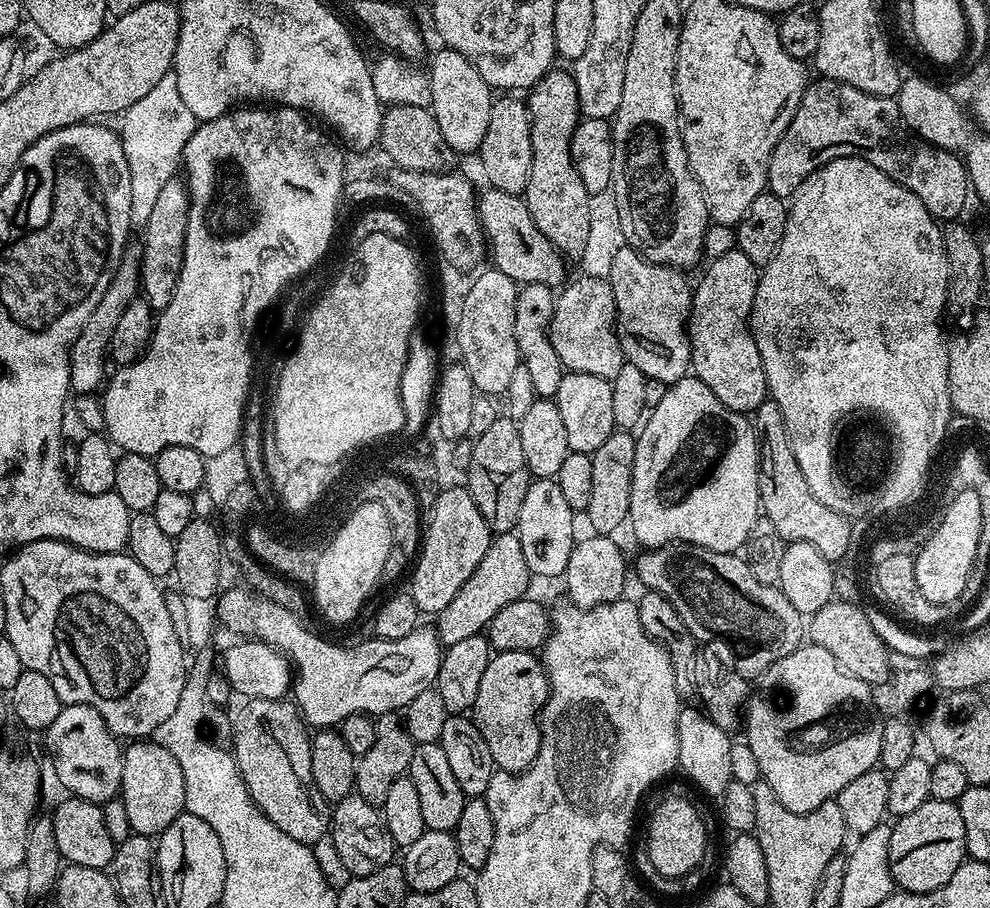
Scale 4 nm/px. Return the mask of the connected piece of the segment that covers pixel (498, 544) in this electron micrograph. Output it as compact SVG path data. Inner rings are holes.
M515 531L493 535L485 557L482 562L478 562L478 570L466 578L466 586L454 594L450 606L435 613L434 631L441 645L447 646L481 635L498 610L526 596L528 580L530 581L530 573L526 557L522 555L522 542L516 537Z

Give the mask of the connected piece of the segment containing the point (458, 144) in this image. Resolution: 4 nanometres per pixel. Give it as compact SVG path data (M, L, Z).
M447 46L441 49L441 52L433 54L432 69L428 68L426 72L432 85L430 109L442 130L442 137L455 153L479 153L482 138L486 138L486 130L490 126L493 89L489 88L482 74L478 74L478 70L474 70L474 66L458 54L458 50Z

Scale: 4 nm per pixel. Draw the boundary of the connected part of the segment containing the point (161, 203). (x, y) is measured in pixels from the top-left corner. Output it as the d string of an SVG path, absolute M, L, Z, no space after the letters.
M175 178L170 180L166 186L163 187L162 191L159 193L159 197L155 200L155 205L153 210L151 210L150 218L147 219L144 228L142 229L142 235L144 235L144 256L142 252L142 257L140 261L140 286L143 295L146 297L148 305L152 307L153 310L159 310L165 308L170 302L170 298L174 294L174 290L178 286L178 274L182 270L182 262L184 261L184 243L186 242L186 218L188 217L188 186L183 179Z

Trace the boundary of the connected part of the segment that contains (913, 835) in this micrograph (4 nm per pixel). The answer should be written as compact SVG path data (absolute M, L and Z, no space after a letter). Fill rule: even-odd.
M929 799L918 806L918 810L899 817L891 825L890 834L890 874L892 883L902 892L933 892L938 890L958 870L968 856L966 846L966 822L962 822L960 805L955 800Z

